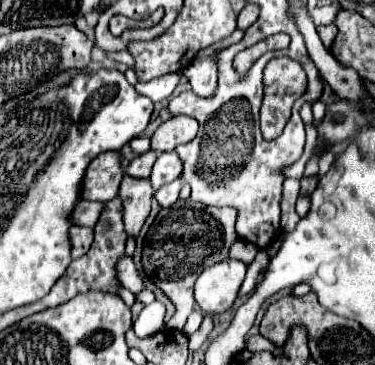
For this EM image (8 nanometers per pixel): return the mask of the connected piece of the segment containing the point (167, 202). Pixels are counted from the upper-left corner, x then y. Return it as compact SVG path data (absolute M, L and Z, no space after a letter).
M180 179L168 183L168 185L162 185L156 193L154 193L154 199L162 205L162 207L170 207L176 203L178 199L178 193L180 193Z

